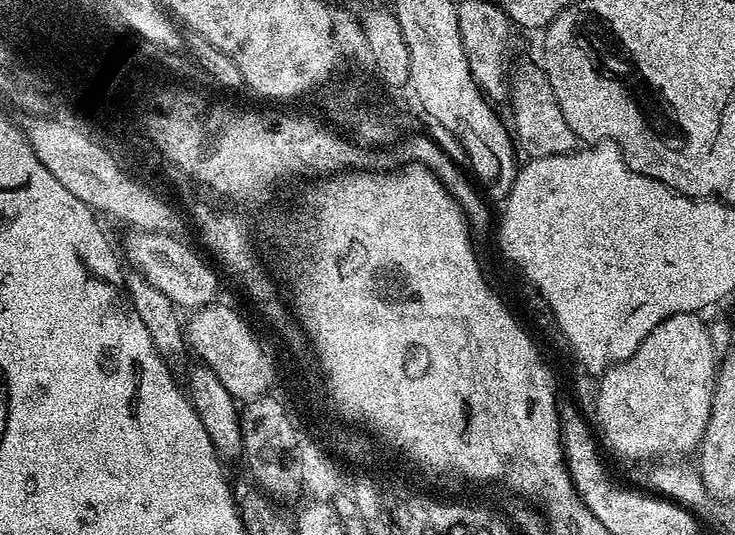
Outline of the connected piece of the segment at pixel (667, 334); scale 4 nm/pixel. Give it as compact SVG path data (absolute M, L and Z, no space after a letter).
M695 312L674 314L666 318L666 322L654 326L654 330L646 334L642 346L638 346L638 350L634 350L630 358L604 369L599 377L598 387L594 392L595 423L606 448L608 443L609 450L618 459L660 462L665 458L683 457L683 452L688 452L691 448L692 451L699 449L706 422L710 418L718 371L718 358L714 354L708 333L709 325L700 319Z

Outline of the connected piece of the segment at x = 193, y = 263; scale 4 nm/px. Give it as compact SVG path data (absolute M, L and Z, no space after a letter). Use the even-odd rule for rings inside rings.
M138 232L127 233L124 248L128 251L128 260L137 273L144 276L146 282L160 290L177 309L195 310L204 308L217 299L216 291L220 284L216 281L217 269L199 251L187 248L177 237L164 232Z

